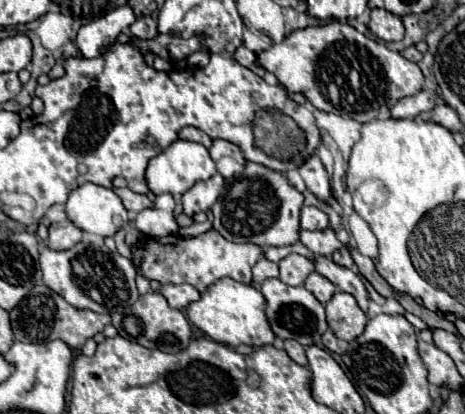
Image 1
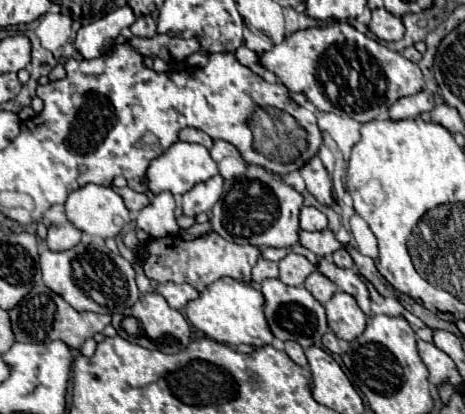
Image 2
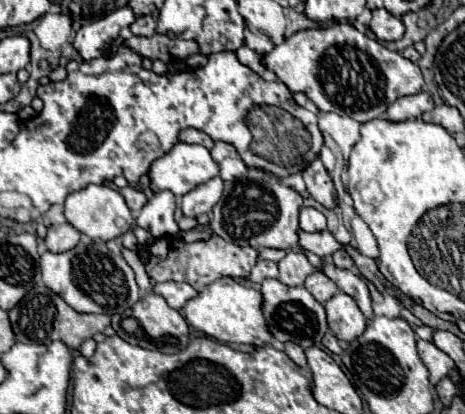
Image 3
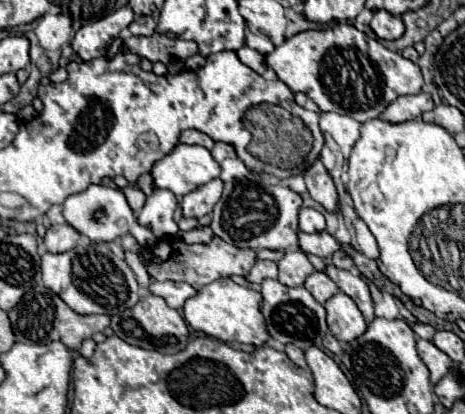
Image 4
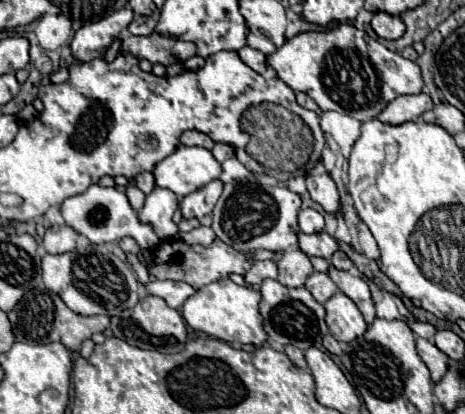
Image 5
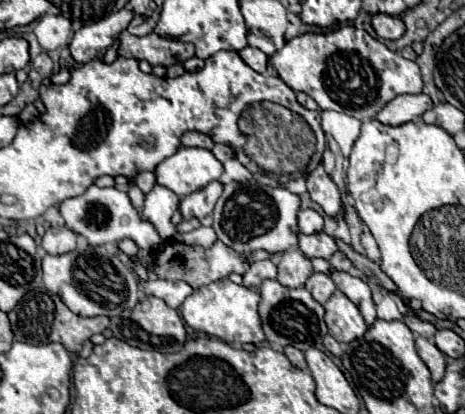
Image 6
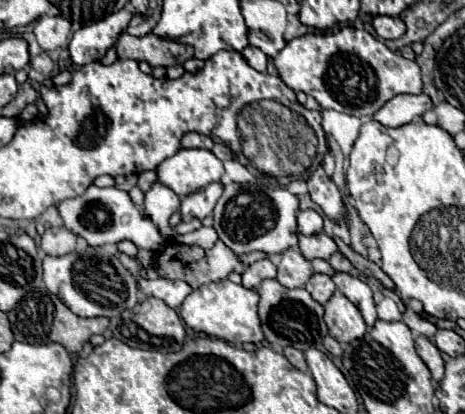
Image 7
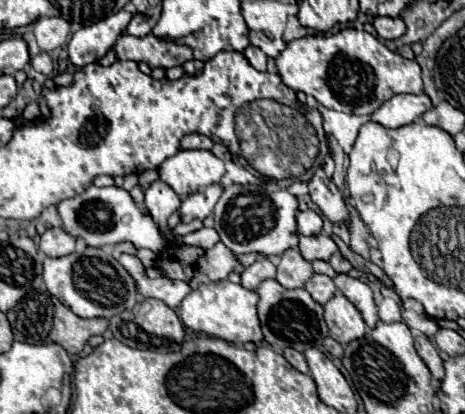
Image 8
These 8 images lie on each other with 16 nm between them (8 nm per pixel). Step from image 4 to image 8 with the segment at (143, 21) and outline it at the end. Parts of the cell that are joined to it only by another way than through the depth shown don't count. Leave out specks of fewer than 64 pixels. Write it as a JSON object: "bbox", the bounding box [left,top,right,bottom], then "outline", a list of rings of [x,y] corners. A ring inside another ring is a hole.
{"bbox":[126,14,156,36],"outline":[[[134,14],[130,24],[128,24],[128,28],[126,28],[126,32],[132,34],[132,36],[146,36],[146,34],[152,32],[154,26],[156,26],[154,18],[144,16],[144,14]]]}

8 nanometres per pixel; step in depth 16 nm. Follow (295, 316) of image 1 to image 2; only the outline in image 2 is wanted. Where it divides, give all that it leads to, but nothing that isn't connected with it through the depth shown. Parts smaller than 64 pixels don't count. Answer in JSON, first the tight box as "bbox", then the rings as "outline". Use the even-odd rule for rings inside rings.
{"bbox":[262,278,328,348],"outline":[[[272,278],[272,280],[262,282],[262,294],[264,294],[264,300],[266,300],[266,308],[264,308],[266,320],[270,324],[272,334],[278,340],[296,340],[304,348],[322,346],[320,338],[328,330],[324,306],[304,286],[292,288],[292,286],[280,284],[280,280]]]}

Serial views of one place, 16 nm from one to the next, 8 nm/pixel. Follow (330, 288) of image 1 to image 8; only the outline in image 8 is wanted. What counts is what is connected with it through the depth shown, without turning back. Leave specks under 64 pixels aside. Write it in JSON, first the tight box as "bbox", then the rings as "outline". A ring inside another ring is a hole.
{"bbox":[306,274,336,304],"outline":[[[314,274],[308,284],[306,284],[306,290],[310,292],[310,296],[318,302],[318,304],[326,304],[332,294],[336,292],[336,286],[332,282],[330,276],[324,276],[324,274]]]}

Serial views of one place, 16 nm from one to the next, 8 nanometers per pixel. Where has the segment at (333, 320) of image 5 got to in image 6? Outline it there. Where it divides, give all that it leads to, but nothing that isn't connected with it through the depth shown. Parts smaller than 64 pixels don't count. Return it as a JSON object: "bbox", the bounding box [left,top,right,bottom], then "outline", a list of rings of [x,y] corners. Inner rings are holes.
{"bbox":[324,290,368,342],"outline":[[[340,290],[324,304],[324,308],[328,330],[338,342],[352,342],[368,330],[368,324],[364,322],[356,304],[348,300],[348,296],[344,296]]]}

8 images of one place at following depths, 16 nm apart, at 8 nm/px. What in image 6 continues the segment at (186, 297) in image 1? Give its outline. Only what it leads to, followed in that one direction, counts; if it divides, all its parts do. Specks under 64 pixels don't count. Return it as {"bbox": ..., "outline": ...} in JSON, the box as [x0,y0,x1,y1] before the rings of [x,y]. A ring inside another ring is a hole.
{"bbox":[142,280,194,308],"outline":[[[152,280],[142,284],[146,294],[162,298],[170,308],[180,308],[180,304],[194,292],[194,288],[186,282],[172,282],[172,280]]]}

